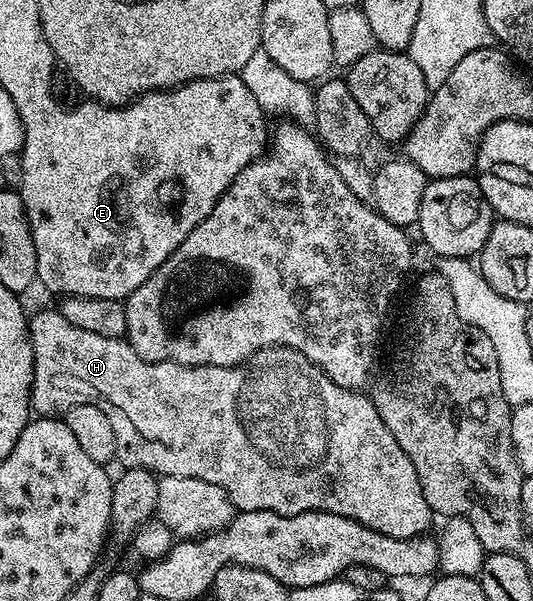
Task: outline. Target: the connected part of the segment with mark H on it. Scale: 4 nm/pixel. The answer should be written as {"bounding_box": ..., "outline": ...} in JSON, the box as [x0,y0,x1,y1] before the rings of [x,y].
{"bounding_box":[28,307,434,539],"outline":[[[56,307],[44,309],[41,313],[33,312],[29,316],[28,338],[32,344],[37,386],[57,381],[58,384],[65,385],[68,389],[76,388],[78,392],[88,396],[85,398],[95,399],[107,406],[109,410],[117,409],[128,420],[128,422],[113,420],[112,430],[116,432],[121,442],[140,440],[141,447],[148,449],[148,453],[121,452],[118,461],[121,461],[124,469],[149,469],[151,473],[165,477],[189,477],[190,479],[202,479],[206,483],[214,483],[214,487],[222,487],[222,491],[226,491],[233,506],[240,511],[274,511],[278,515],[287,517],[293,517],[299,513],[333,513],[342,515],[346,519],[354,519],[394,539],[419,537],[431,530],[428,528],[432,525],[434,514],[430,498],[424,493],[424,482],[421,481],[418,471],[414,471],[414,463],[410,463],[406,451],[398,447],[398,439],[390,435],[390,427],[382,423],[382,415],[378,415],[371,396],[355,389],[338,387],[338,383],[329,379],[320,370],[320,366],[306,359],[306,355],[288,348],[287,345],[274,345],[271,349],[260,349],[253,353],[243,365],[179,365],[173,361],[143,361],[128,346],[127,340],[82,331],[82,327],[74,327],[74,323],[69,323]]]}

